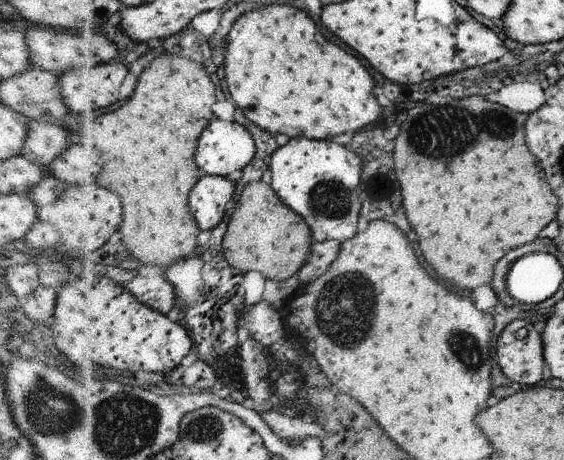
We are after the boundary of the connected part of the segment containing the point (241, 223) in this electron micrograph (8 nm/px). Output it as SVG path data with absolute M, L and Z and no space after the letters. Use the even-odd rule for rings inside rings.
M265 181L251 182L236 201L230 228L224 239L227 261L243 274L260 271L267 280L285 281L299 274L313 254L314 231L310 223L294 208L289 207Z

